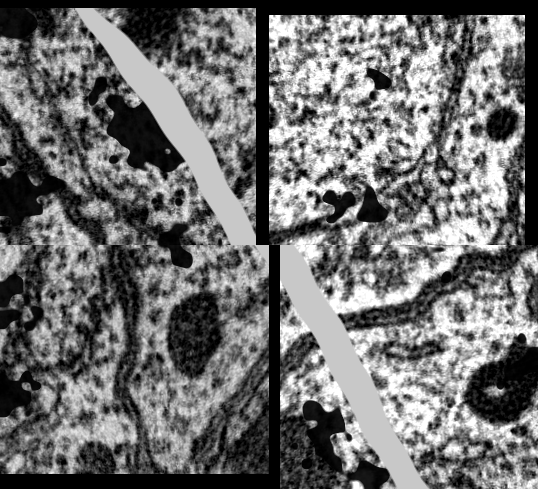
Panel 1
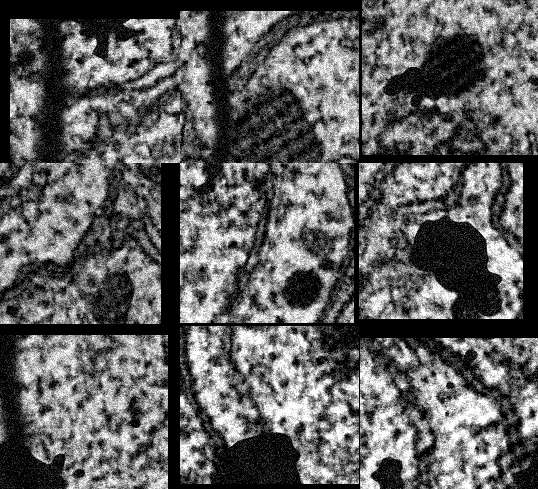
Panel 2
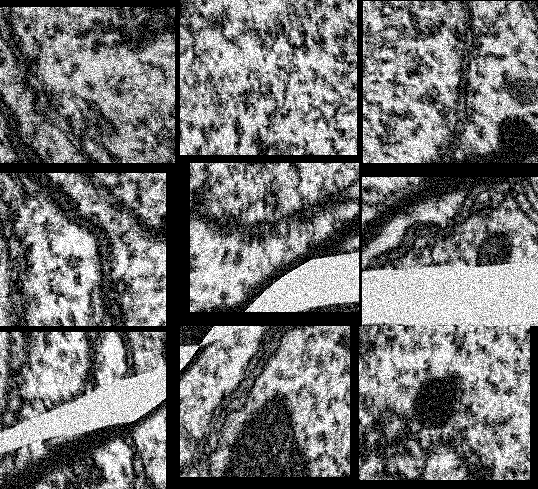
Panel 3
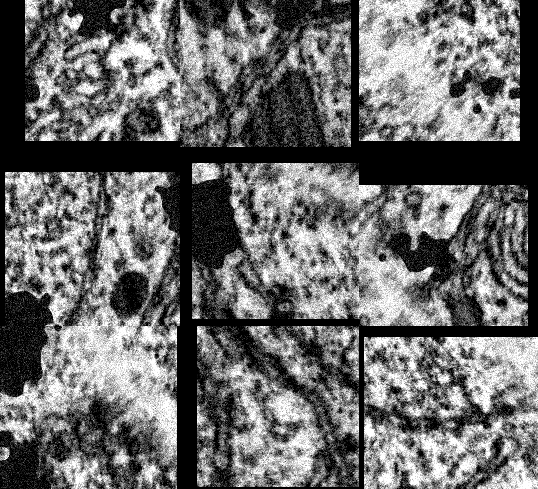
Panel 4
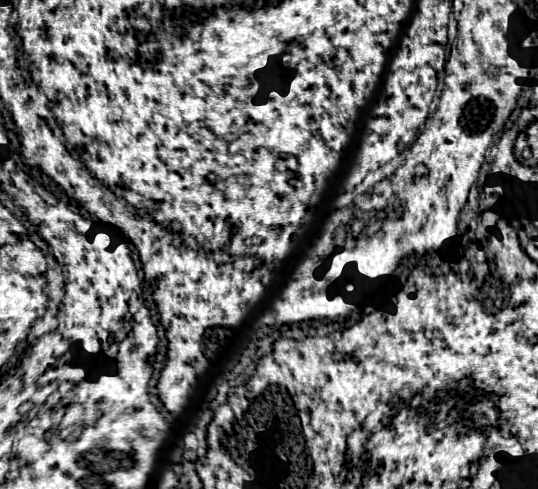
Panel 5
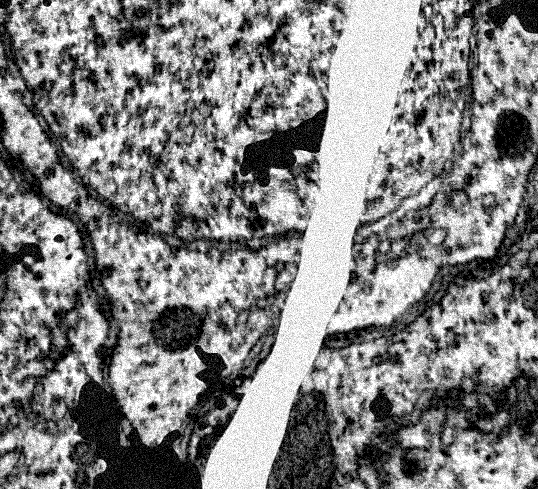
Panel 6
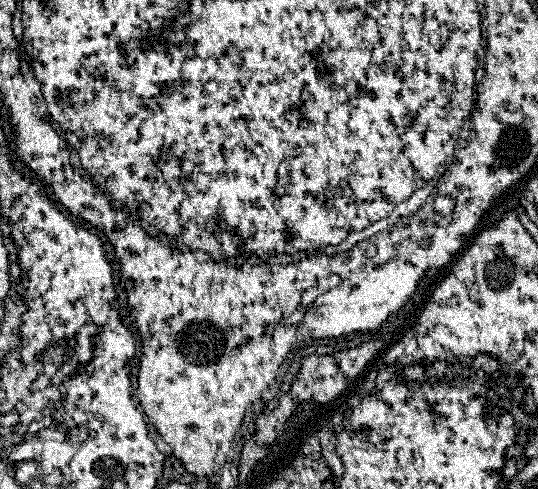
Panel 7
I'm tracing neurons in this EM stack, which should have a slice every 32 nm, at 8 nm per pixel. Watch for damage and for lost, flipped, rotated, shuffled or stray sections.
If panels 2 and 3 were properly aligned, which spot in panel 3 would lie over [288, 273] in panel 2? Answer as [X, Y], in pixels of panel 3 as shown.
[499, 121]

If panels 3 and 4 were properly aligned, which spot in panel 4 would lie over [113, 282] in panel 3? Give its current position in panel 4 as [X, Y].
[341, 442]

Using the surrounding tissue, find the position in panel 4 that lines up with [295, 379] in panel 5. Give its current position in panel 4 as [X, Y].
[313, 62]

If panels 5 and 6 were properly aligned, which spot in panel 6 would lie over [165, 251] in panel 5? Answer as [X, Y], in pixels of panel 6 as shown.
[121, 236]

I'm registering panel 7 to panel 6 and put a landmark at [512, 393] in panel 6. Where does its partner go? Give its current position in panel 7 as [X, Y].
[472, 376]

